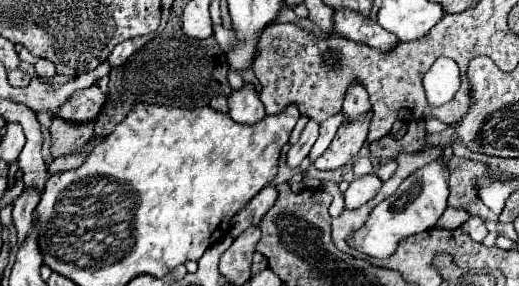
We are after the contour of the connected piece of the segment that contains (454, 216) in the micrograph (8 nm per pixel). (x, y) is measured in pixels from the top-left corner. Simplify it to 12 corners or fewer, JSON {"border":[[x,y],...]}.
{"border":[[447,208],[437,228],[459,228],[467,218],[467,210]]}

